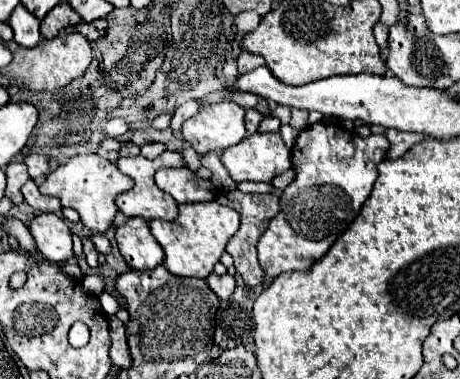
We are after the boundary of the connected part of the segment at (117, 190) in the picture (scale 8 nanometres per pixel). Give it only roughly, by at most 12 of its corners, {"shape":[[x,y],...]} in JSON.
{"shape":[[99,154],[75,156],[39,186],[105,232],[133,180]]}

